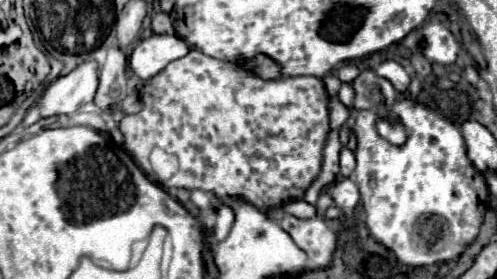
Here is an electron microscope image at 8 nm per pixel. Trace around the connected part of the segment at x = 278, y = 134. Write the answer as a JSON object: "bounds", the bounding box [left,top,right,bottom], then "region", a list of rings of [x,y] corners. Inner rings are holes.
{"bounds":[120,49,328,211],"region":[[[192,49],[186,57],[172,61],[166,69],[162,69],[156,77],[146,81],[146,91],[140,91],[140,101],[142,101],[142,111],[136,115],[126,115],[120,121],[120,131],[124,137],[123,148],[133,158],[140,169],[152,177],[152,169],[150,169],[150,151],[154,149],[154,145],[176,153],[180,159],[180,169],[178,173],[174,173],[168,181],[162,181],[164,189],[202,189],[204,193],[208,193],[210,197],[238,197],[242,201],[252,203],[256,209],[266,211],[270,207],[282,207],[284,203],[288,203],[288,199],[292,201],[300,201],[304,199],[306,189],[310,187],[310,183],[316,179],[316,175],[320,173],[320,165],[322,165],[322,147],[328,135],[328,95],[324,89],[324,83],[316,77],[282,77],[282,79],[274,79],[274,81],[264,81],[258,75],[252,77],[252,73],[236,73],[236,69],[228,69],[226,61],[218,61],[214,57],[204,55],[198,49]]]}

